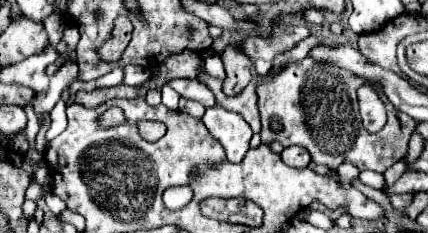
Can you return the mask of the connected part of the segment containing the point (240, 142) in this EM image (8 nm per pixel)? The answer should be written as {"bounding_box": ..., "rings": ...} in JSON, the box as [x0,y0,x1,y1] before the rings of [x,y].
{"bounding_box":[202,105,252,163],"rings":[[[216,105],[212,109],[206,109],[206,113],[202,115],[202,123],[212,133],[212,137],[220,141],[230,163],[240,163],[244,159],[246,151],[250,149],[248,143],[252,137],[252,129],[242,119],[242,115]]]}

